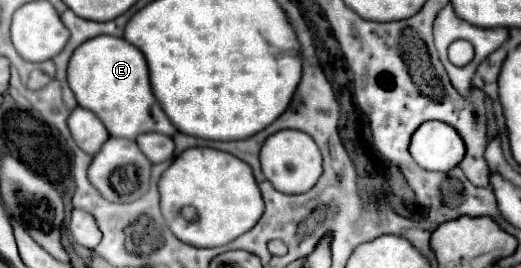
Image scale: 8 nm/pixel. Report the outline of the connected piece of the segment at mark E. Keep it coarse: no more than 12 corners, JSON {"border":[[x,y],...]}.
{"border":[[120,37],[84,41],[68,85],[110,137],[172,137],[144,55]]}

